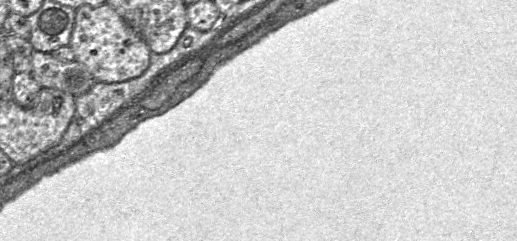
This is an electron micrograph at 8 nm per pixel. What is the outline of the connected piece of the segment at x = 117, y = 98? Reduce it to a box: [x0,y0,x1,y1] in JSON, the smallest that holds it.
[32,19,220,164]

